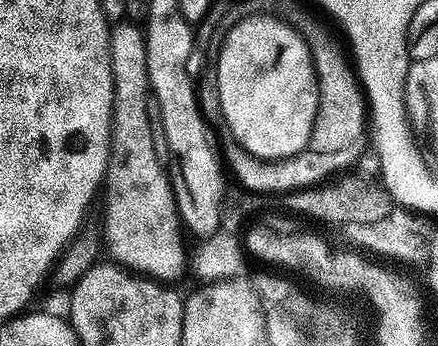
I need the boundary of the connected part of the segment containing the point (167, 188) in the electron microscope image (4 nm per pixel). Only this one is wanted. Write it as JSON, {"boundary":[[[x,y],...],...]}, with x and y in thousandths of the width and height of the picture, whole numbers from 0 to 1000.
{"boundary":[[[281,58],[251,81],[251,182],[260,234],[260,344],[251,361],[251,471],[242,488],[237,572],[242,561],[242,621],[228,639],[228,676],[237,691],[237,723],[267,766],[372,821],[397,812],[427,789],[429,717],[416,691],[420,656],[406,621],[406,581],[397,572],[397,529],[390,506],[370,483],[372,448],[356,439],[347,416],[347,358],[338,347],[338,289],[347,280],[338,220],[338,162],[329,87],[313,64]]]}

